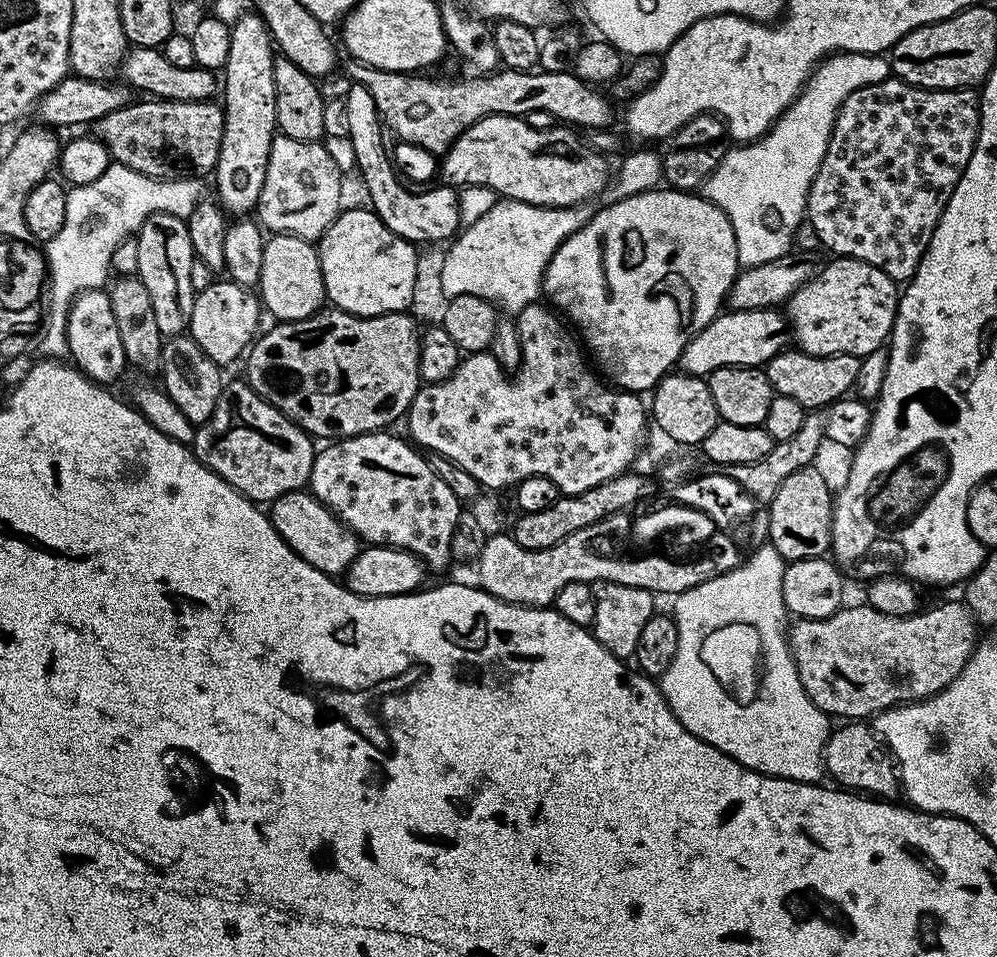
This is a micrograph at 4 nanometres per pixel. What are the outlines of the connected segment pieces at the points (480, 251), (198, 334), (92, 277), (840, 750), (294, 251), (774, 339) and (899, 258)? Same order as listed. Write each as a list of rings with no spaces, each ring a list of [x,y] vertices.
[[[499,199],[494,206],[472,224],[467,225],[454,239],[453,246],[445,249],[442,266],[442,289],[447,299],[471,294],[496,303],[503,313],[517,316],[526,306],[535,303],[542,292],[544,272],[558,246],[592,220],[595,207],[591,203],[574,207],[538,207],[517,200]]]
[[[220,278],[206,286],[206,290],[195,293],[186,332],[194,338],[194,342],[198,342],[198,346],[202,346],[210,362],[227,366],[234,363],[239,356],[241,359],[255,341],[260,312],[262,316],[262,304],[255,291],[236,284],[229,278]]]
[[[112,162],[100,177],[94,178],[94,182],[68,188],[66,222],[62,222],[62,230],[58,230],[58,234],[54,234],[54,238],[46,244],[46,296],[47,299],[48,296],[52,299],[52,317],[48,324],[57,338],[63,335],[63,327],[68,323],[68,311],[76,296],[86,290],[104,288],[109,283],[108,276],[112,272],[111,255],[119,244],[128,237],[135,237],[141,226],[159,212],[187,218],[202,199],[200,184],[201,181],[196,178],[156,180],[153,176],[138,174],[126,166]]]
[[[844,722],[840,729],[833,731],[828,737],[828,744],[824,748],[824,767],[827,775],[833,776],[835,783],[844,790],[859,790],[864,794],[871,794],[876,798],[888,798],[892,791],[898,788],[898,772],[894,761],[886,751],[885,745],[871,727],[864,722]]]
[[[272,234],[264,241],[258,296],[263,307],[277,321],[310,318],[325,307],[324,279],[317,245],[289,234]]]
[[[776,308],[758,310],[721,311],[682,350],[678,361],[679,371],[691,376],[707,378],[722,366],[746,366],[759,368],[767,365],[779,352],[785,351],[790,340],[790,328]]]
[[[889,78],[874,86],[862,86],[862,90],[854,90],[846,102],[838,110],[838,118],[834,122],[834,130],[830,134],[830,142],[826,150],[826,158],[822,158],[822,166],[818,166],[818,174],[813,178],[808,191],[807,223],[812,223],[816,236],[826,247],[840,258],[861,260],[886,274],[891,280],[907,282],[918,270],[918,262],[922,262],[922,254],[946,210],[946,202],[950,202],[950,194],[954,194],[954,186],[962,178],[966,170],[966,162],[970,162],[970,154],[976,145],[976,135],[980,129],[980,97],[973,89],[958,88],[955,90],[937,90],[934,88],[915,88],[904,80]]]

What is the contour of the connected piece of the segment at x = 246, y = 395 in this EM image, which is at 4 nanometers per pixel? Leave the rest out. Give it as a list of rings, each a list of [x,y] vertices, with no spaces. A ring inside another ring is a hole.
[[[240,379],[233,384],[232,381],[225,383],[214,414],[197,427],[190,447],[218,478],[241,492],[247,500],[264,506],[282,494],[301,491],[307,485],[317,454],[312,444],[313,437]]]

